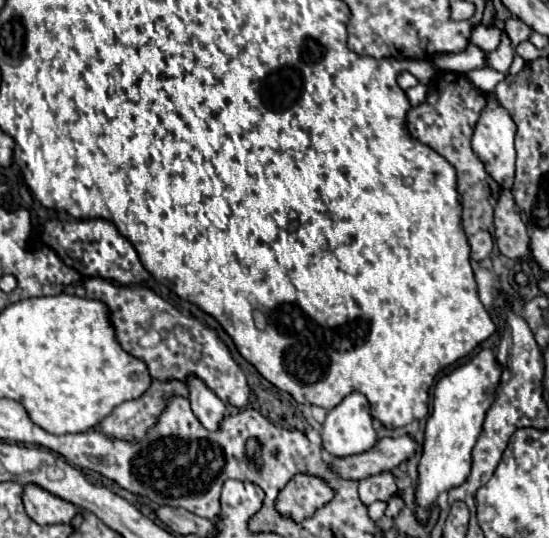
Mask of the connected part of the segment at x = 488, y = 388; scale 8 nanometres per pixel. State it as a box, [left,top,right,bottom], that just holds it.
[415,348,503,522]

